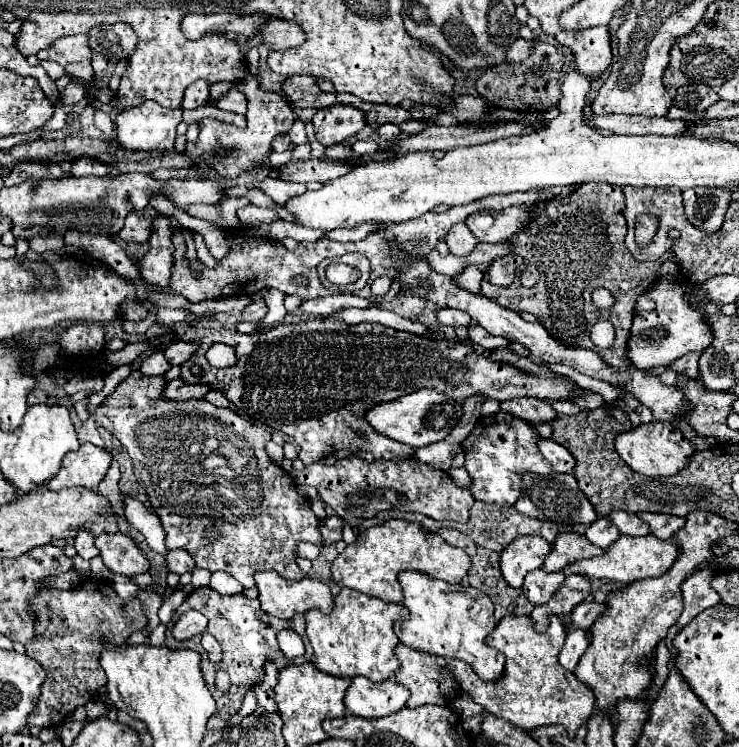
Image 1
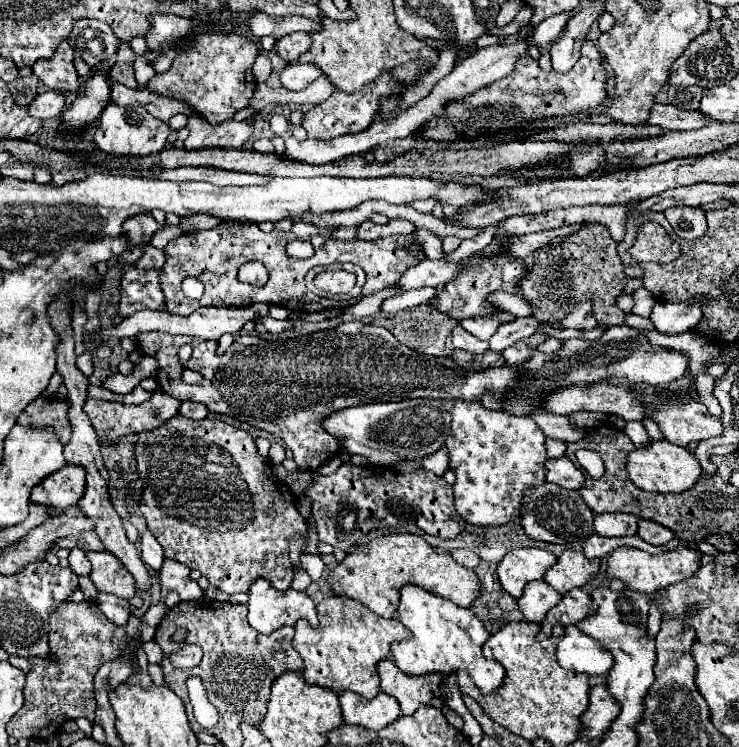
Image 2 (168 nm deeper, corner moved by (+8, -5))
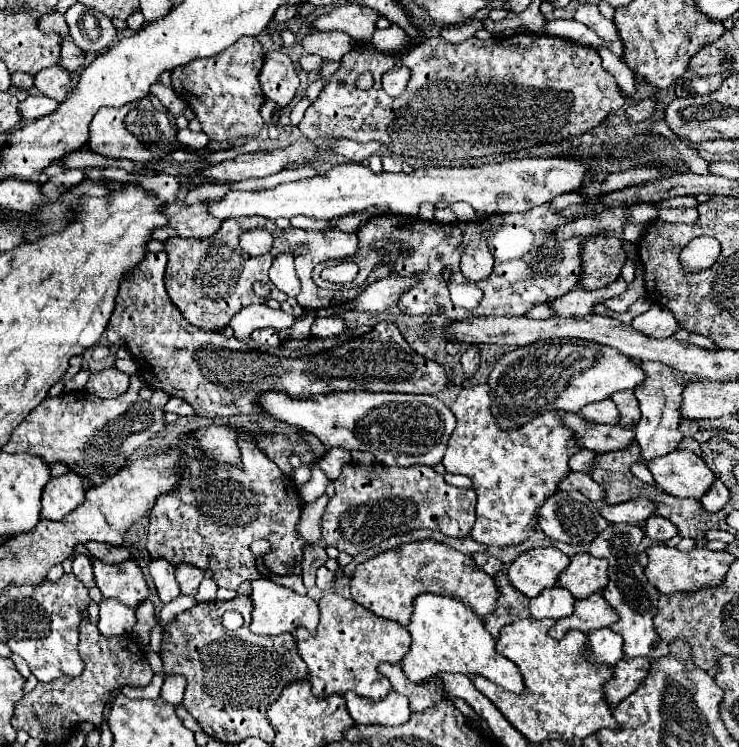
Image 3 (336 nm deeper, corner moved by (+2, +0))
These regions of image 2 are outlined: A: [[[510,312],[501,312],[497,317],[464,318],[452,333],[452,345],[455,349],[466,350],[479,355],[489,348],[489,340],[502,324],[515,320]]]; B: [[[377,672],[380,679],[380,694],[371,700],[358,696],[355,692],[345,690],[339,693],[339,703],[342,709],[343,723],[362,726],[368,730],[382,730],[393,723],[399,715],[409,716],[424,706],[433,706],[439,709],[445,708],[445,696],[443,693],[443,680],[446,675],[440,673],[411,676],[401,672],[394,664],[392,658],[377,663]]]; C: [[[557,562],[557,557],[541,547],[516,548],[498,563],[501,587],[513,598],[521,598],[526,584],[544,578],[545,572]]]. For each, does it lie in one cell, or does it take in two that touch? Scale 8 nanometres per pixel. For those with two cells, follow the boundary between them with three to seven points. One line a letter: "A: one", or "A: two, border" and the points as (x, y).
A: two, border (459, 322), (467, 331), (488, 342)
B: two, border (380, 692), (388, 693), (394, 697), (399, 705), (401, 714)
C: one

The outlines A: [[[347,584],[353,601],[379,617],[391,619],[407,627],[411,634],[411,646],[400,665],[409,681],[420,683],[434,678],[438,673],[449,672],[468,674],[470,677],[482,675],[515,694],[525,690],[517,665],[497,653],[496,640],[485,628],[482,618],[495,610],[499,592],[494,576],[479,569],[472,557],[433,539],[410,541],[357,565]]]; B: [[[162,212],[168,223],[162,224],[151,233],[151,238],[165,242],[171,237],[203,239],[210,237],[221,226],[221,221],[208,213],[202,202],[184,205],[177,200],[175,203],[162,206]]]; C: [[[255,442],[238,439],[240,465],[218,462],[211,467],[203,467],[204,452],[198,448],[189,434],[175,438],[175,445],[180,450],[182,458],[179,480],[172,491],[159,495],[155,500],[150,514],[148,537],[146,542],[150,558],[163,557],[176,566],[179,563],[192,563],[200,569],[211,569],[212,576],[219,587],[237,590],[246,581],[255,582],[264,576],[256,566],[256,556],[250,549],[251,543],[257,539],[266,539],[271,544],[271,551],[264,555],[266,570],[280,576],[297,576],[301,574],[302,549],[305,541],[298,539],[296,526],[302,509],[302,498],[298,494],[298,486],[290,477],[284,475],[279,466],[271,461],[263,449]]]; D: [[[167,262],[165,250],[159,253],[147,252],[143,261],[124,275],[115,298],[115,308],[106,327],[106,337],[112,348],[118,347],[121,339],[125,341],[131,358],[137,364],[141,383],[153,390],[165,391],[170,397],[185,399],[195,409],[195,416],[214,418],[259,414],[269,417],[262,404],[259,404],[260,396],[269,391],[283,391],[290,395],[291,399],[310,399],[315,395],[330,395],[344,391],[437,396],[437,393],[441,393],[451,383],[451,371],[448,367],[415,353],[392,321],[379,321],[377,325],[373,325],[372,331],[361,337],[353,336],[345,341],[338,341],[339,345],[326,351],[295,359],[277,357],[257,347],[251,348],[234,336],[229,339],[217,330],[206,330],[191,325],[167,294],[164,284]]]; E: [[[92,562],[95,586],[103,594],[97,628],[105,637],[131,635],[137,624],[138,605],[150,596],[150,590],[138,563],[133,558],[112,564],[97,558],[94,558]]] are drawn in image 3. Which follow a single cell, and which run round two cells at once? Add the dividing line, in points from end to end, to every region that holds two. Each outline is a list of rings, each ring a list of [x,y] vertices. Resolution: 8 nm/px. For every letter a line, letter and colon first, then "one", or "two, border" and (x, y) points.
A: two, border (481, 618), (455, 598), (426, 591), (421, 592), (412, 601), (407, 627)
B: one
C: one
D: one
E: two, border (103, 598), (117, 598), (136, 611)

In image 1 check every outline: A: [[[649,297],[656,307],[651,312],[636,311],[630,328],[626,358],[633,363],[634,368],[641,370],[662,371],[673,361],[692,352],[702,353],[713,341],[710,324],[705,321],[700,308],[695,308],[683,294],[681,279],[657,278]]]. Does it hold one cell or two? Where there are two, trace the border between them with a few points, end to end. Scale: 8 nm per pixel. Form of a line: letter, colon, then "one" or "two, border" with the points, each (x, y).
A: one

